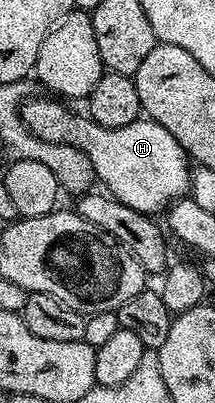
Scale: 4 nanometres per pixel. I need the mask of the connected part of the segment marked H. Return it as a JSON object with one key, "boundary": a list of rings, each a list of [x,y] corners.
{"boundary":[[[33,95],[21,102],[19,112],[25,130],[31,135],[41,137],[47,143],[70,145],[76,149],[82,149],[87,155],[87,159],[91,159],[94,178],[100,184],[101,181],[105,184],[103,189],[108,196],[140,213],[158,215],[157,213],[164,214],[173,202],[188,194],[191,162],[189,156],[183,151],[183,147],[179,147],[179,143],[175,143],[175,135],[171,135],[171,131],[167,131],[167,127],[159,127],[159,123],[148,119],[138,119],[127,123],[127,127],[104,129],[84,112],[81,112],[82,114],[72,113],[65,106],[68,104],[57,99],[49,100],[53,101],[44,101],[43,98]]]}

